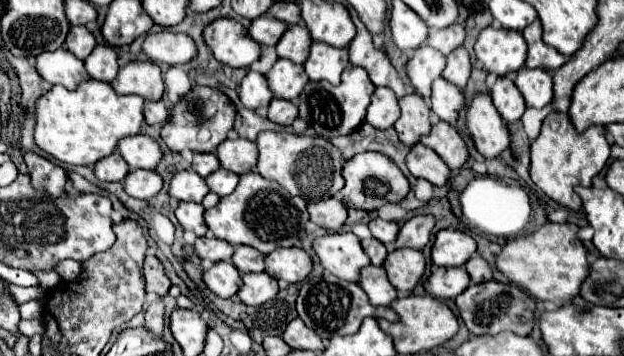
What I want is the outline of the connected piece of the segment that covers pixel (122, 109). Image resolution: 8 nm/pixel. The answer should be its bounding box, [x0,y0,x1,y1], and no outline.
[36,81,144,165]

